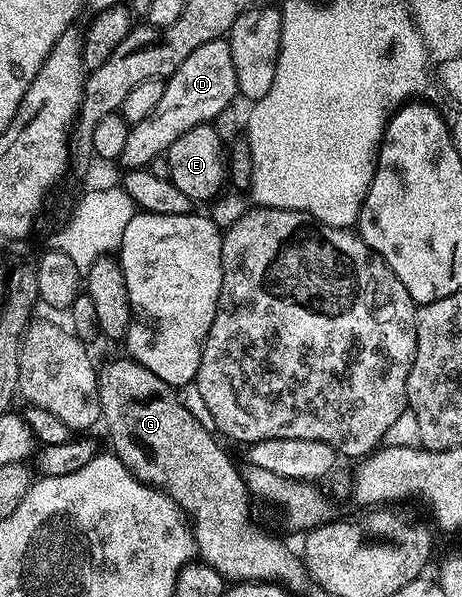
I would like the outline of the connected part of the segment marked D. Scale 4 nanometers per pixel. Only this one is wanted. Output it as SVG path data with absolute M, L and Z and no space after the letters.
M226 38L205 41L205 45L193 49L185 61L165 80L165 93L161 102L145 121L134 124L128 130L123 152L118 157L127 169L143 169L160 157L189 129L210 124L234 99L237 99L237 75L233 73L233 57Z

